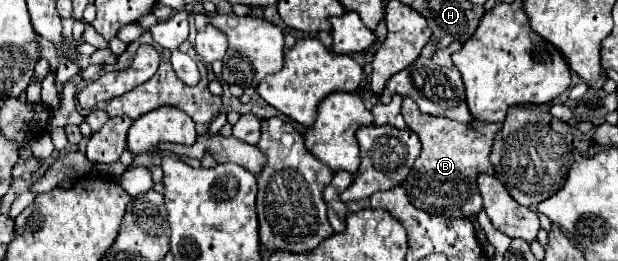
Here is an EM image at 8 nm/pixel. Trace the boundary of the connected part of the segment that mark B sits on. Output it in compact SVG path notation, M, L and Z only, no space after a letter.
M404 97L402 101L402 115L408 129L412 129L422 141L422 153L414 161L412 173L402 183L410 203L426 213L442 215L450 219L478 217L482 209L482 197L476 185L476 177L480 173L494 175L494 169L490 163L490 151L492 151L494 135L502 125L484 123L484 121L472 121L462 125L446 117L426 115L426 113L420 113L418 105L410 97Z

